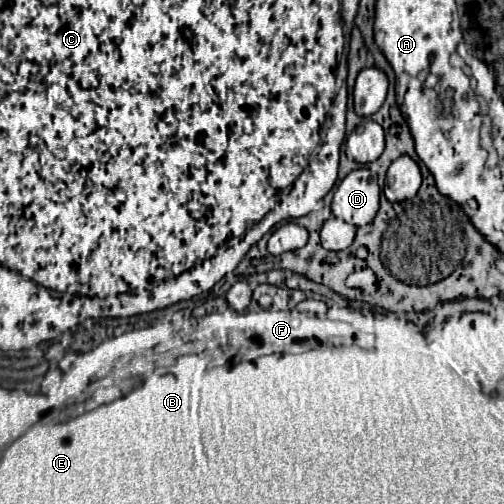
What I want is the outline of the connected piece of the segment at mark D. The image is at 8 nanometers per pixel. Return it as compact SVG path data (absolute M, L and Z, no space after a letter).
M369 167L351 171L339 185L331 203L335 217L351 225L367 225L375 219L379 211L381 189L377 183L377 173Z

